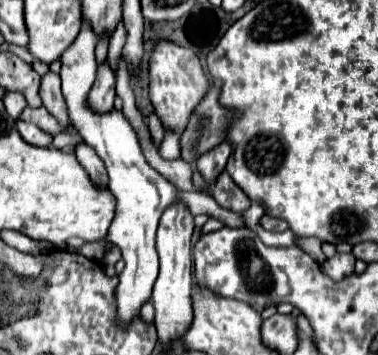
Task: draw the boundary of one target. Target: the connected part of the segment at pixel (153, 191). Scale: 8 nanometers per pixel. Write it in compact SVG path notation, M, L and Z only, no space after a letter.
M83 20L81 32L77 34L75 42L65 50L61 56L60 78L63 80L63 98L69 110L69 118L73 128L83 136L85 144L89 144L97 156L103 160L109 176L109 190L117 198L117 218L113 220L113 226L109 228L109 238L107 242L113 242L119 246L121 256L125 260L125 270L119 274L119 284L115 288L115 306L117 306L117 316L115 324L119 330L127 330L133 322L133 318L139 316L143 304L151 300L151 290L157 280L159 272L159 260L157 260L157 250L155 250L155 232L161 214L175 202L183 202L193 216L207 214L209 218L215 218L223 222L225 226L231 228L245 228L245 220L241 214L231 212L221 208L217 202L213 202L211 196L199 194L199 192L183 192L175 188L171 182L167 182L157 170L153 170L139 146L137 134L125 114L117 108L109 112L95 112L89 106L89 90L95 82L95 70L97 70L97 60L95 60L95 44L97 36L89 22Z

